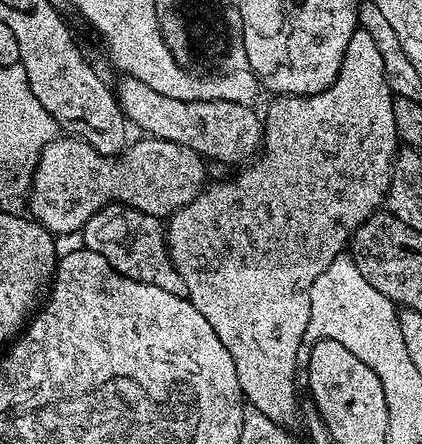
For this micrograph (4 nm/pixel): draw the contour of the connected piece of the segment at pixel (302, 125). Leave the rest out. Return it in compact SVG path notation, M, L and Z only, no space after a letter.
M357 28L351 35L351 43L347 43L347 51L343 63L339 67L339 75L335 79L335 83L331 83L331 87L327 87L323 91L319 91L310 97L286 97L284 95L273 99L269 105L269 110L263 113L263 144L259 152L246 164L244 167L238 168L237 173L230 181L217 181L206 184L201 190L200 195L192 201L190 205L184 205L182 209L177 209L173 212L173 216L168 218L165 225L165 239L169 246L169 258L175 267L175 271L179 271L179 279L183 279L185 284L185 296L189 298L189 302L195 307L195 311L199 311L199 315L203 315L203 319L207 319L207 323L211 323L211 328L215 330L215 335L219 335L219 340L223 342L223 347L227 347L227 351L231 354L231 359L235 362L235 375L239 375L239 387L241 388L242 398L252 408L258 409L267 415L267 419L274 421L276 425L286 427L292 426L292 421L295 422L299 417L299 396L297 397L297 356L302 356L303 346L306 344L305 332L307 331L307 319L311 319L311 287L315 283L315 279L319 279L319 275L323 275L323 271L327 271L327 267L331 267L331 263L336 257L342 256L343 250L346 248L347 242L353 232L364 223L373 213L378 212L386 204L387 194L389 192L389 179L393 172L395 158L399 152L399 138L397 136L397 128L395 127L395 111L393 103L395 96L389 86L387 79L387 71L383 71L383 59L379 55L379 47L375 43L375 39L371 39L371 35L367 35L367 31L363 28Z

